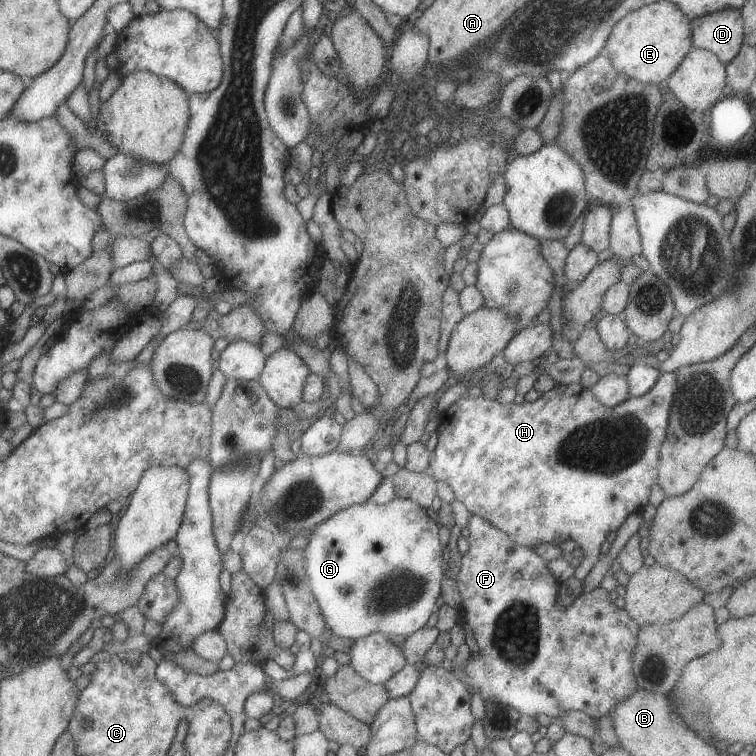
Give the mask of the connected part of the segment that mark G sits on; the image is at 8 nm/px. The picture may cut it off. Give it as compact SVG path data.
M395 498L386 505L378 505L370 499L366 503L350 506L329 520L321 523L318 528L312 530L312 536L308 539L308 544L303 550L305 559L305 578L308 580L309 588L315 597L317 606L321 614L325 617L327 626L332 630L333 635L343 638L351 638L356 641L363 637L368 637L373 633L381 633L388 637L406 636L421 630L428 622L436 600L441 596L441 582L444 576L444 556L443 546L440 543L439 529L437 521L432 520L427 510L421 508L416 502L409 499Z

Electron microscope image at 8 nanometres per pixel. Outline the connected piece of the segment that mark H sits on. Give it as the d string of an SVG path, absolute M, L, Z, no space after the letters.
M660 372L656 385L649 392L639 398L630 397L613 408L600 404L592 397L590 390L581 384L556 385L549 392L542 394L538 400L523 404L503 404L496 398L488 398L484 394L479 397L465 394L439 416L440 424L431 445L432 460L429 463L429 472L436 481L446 481L450 485L455 500L462 502L471 515L484 518L484 521L490 522L497 530L505 533L516 545L534 549L540 544L560 545L566 540L573 540L583 550L584 555L582 561L578 561L579 566L574 569L574 577L584 581L600 559L600 548L608 534L618 531L629 515L643 512L644 507L649 504L652 486L657 484L660 450L668 435L669 417L677 387L675 372Z

